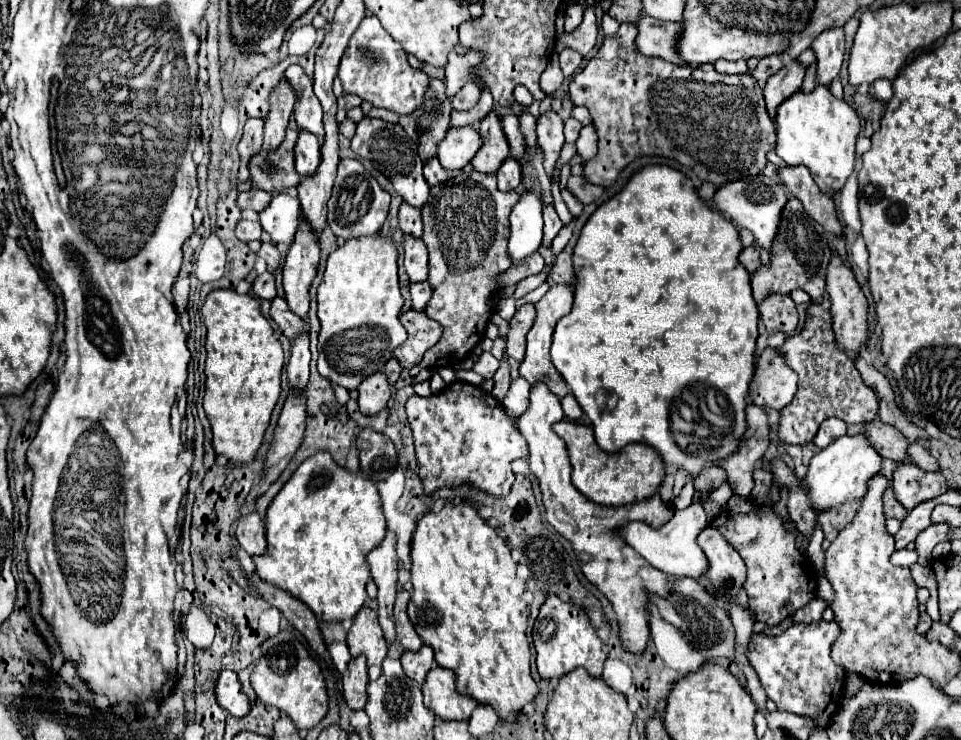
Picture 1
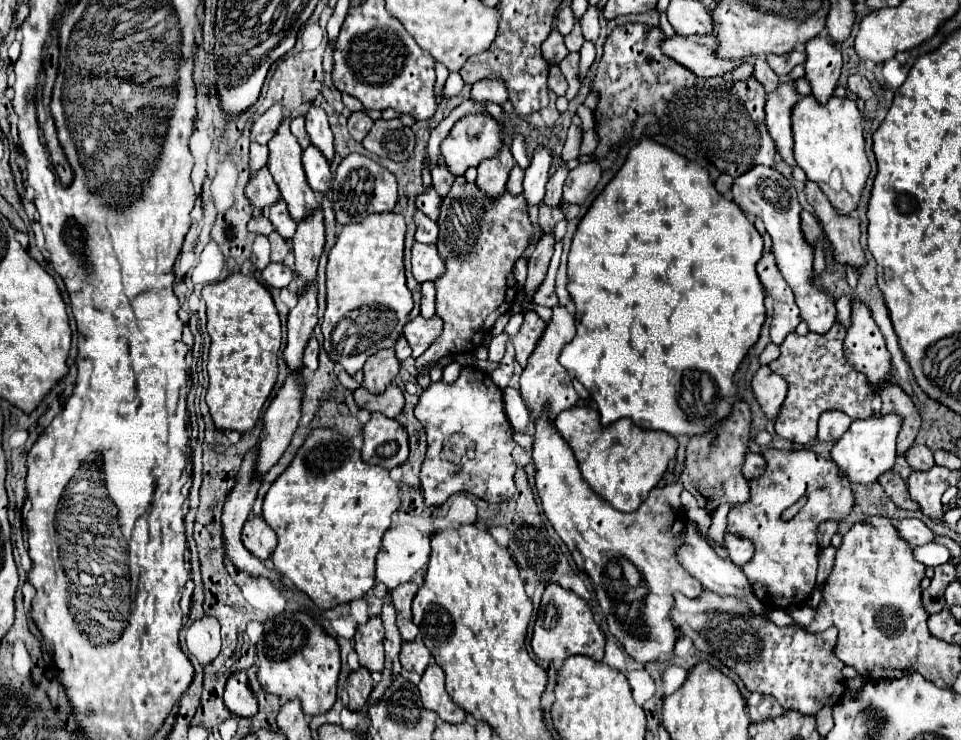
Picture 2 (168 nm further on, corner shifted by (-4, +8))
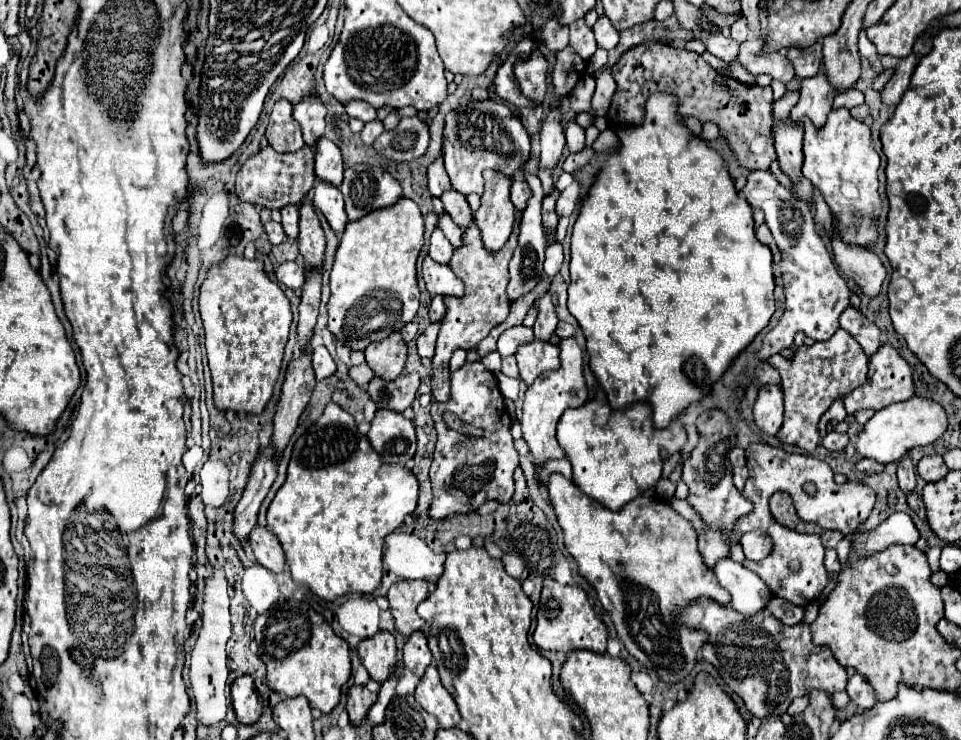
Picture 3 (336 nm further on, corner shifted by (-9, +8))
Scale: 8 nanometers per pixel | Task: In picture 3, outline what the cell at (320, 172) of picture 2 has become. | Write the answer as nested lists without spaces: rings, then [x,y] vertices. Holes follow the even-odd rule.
[[[317,178],[313,186],[313,204],[325,214],[331,228],[337,234],[341,234],[347,224],[347,214],[343,208],[343,194],[339,192],[339,188]]]

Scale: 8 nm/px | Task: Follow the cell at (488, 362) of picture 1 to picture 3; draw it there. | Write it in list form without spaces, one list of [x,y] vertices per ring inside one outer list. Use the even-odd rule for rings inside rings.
[[[513,326],[509,330],[505,330],[501,336],[499,336],[499,342],[497,342],[497,352],[505,358],[505,356],[511,356],[519,344],[523,342],[529,342],[533,340],[533,328],[527,328],[527,326]]]

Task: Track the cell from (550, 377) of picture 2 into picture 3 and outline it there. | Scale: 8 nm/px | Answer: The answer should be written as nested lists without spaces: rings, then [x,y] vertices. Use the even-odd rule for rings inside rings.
[[[561,338],[559,342],[561,350],[561,366],[551,372],[543,372],[539,380],[535,380],[527,392],[525,392],[525,402],[523,402],[523,416],[521,416],[521,426],[523,426],[523,440],[529,444],[533,456],[535,456],[535,466],[539,468],[541,462],[549,458],[563,458],[565,452],[559,446],[555,438],[555,428],[561,418],[561,414],[567,408],[579,408],[587,402],[587,386],[583,382],[583,350],[579,348],[575,338]]]

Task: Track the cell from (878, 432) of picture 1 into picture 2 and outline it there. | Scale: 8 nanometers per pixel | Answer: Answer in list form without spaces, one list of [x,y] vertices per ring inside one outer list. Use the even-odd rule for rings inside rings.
[[[912,446],[910,452],[906,452],[906,460],[912,470],[920,470],[920,472],[926,472],[936,464],[932,450],[926,446]]]

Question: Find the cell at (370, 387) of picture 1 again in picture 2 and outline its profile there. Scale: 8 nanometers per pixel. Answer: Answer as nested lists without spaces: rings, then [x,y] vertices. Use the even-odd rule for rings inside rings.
[[[394,348],[378,350],[364,364],[364,386],[372,394],[382,394],[386,386],[392,384],[398,370],[400,370],[400,362],[394,354]]]

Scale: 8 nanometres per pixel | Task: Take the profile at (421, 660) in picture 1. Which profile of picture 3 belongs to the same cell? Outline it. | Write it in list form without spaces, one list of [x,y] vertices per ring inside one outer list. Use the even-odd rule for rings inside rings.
[[[423,632],[411,634],[403,646],[403,666],[421,678],[429,664],[431,664],[431,652],[427,648],[425,634]]]

